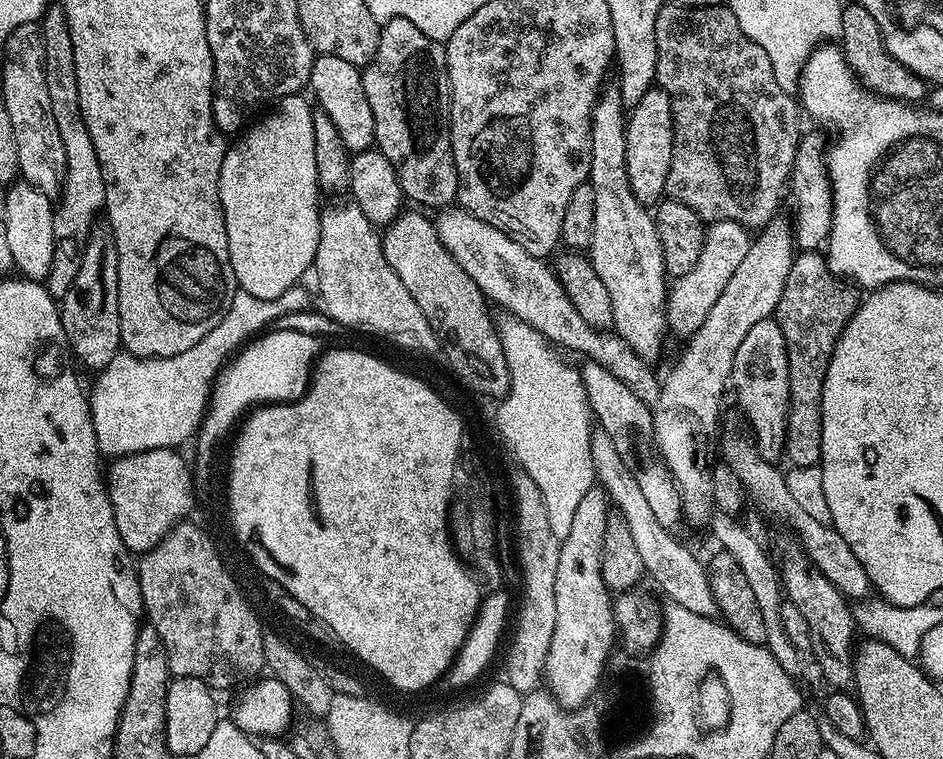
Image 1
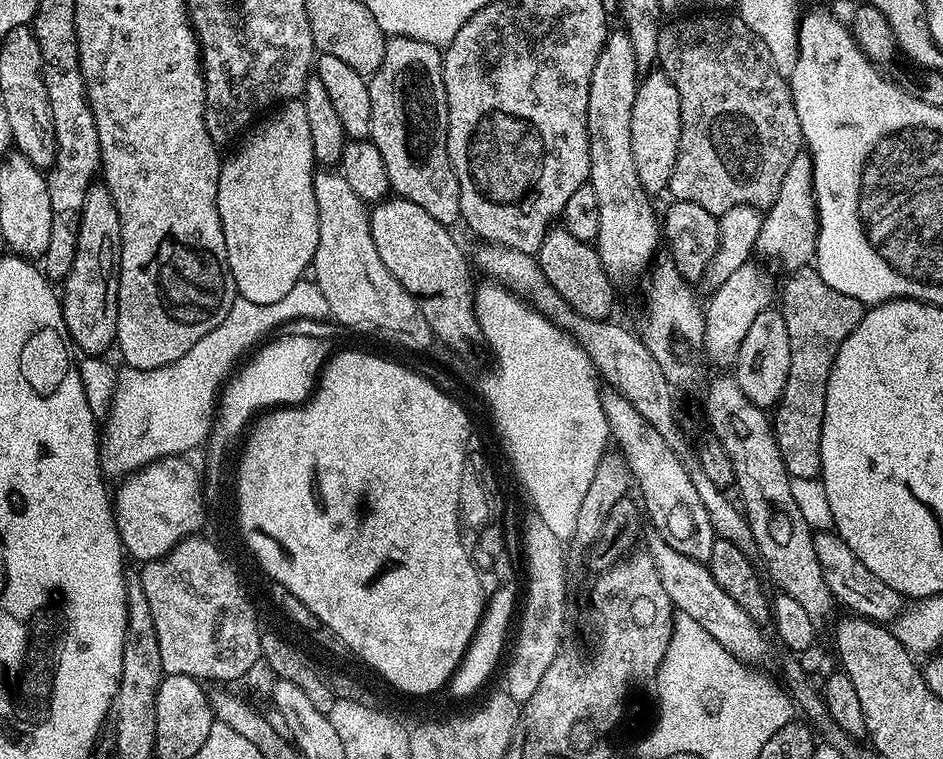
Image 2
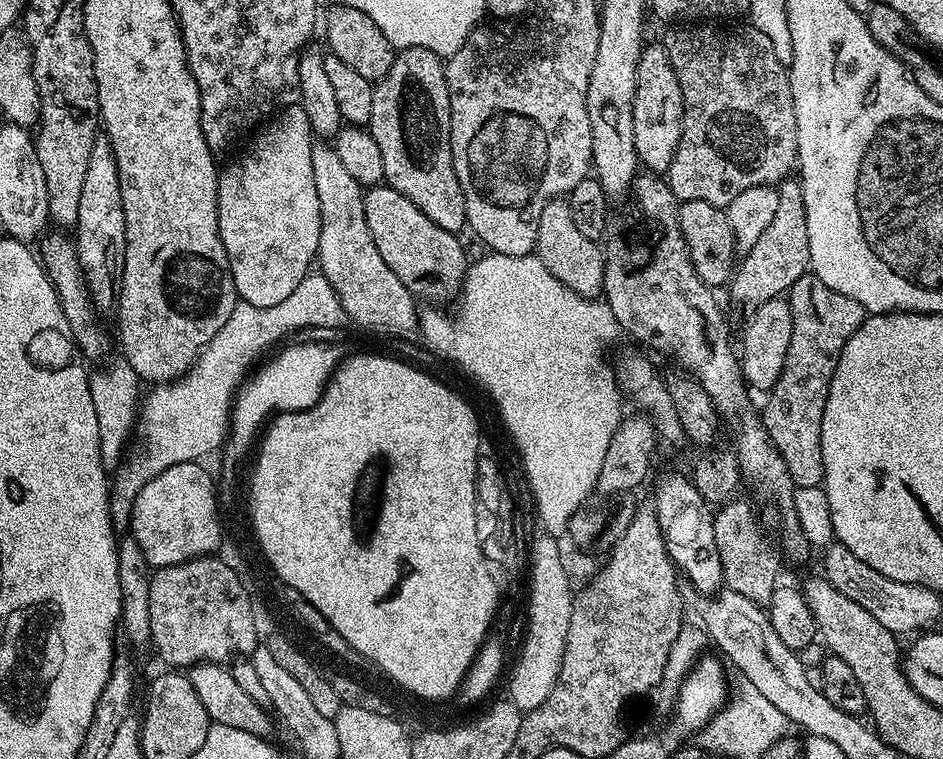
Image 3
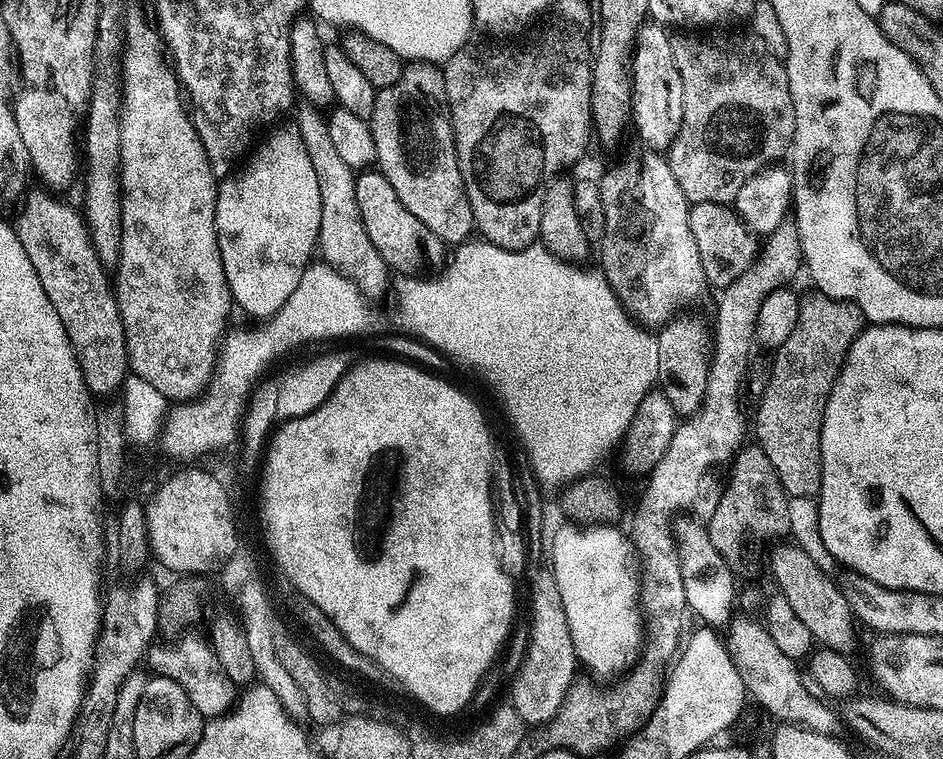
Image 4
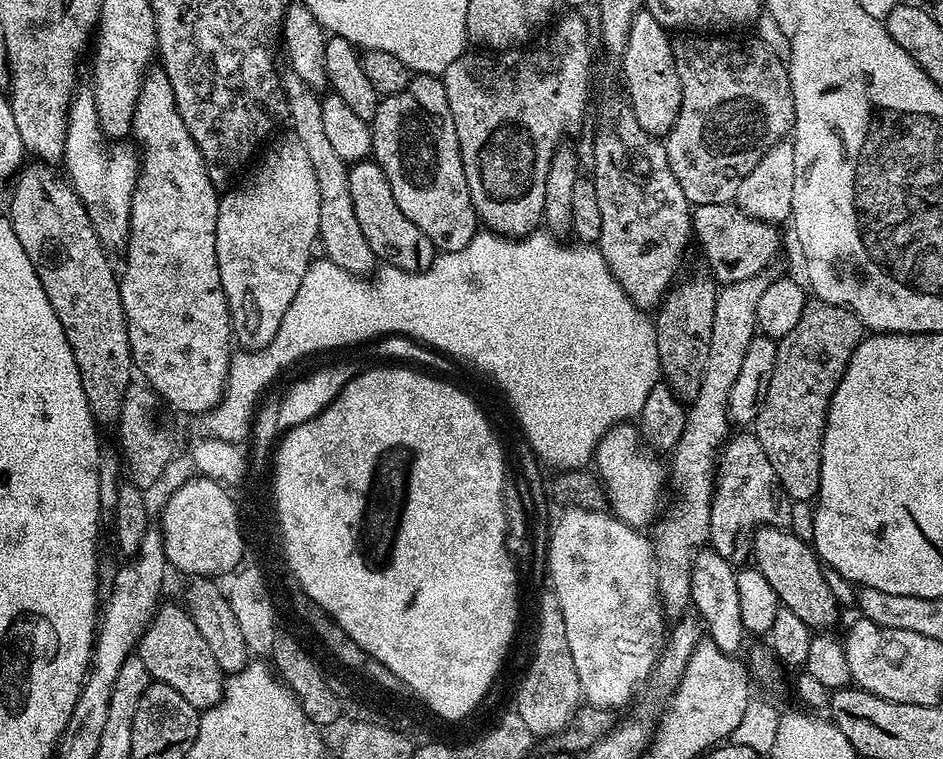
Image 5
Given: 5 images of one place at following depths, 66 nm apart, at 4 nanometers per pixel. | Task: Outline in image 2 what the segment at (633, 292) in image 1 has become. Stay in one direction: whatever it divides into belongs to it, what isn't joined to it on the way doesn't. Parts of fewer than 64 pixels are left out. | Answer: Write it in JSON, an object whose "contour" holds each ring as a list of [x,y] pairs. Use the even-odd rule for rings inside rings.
{"contour":[[[624,30],[609,31],[602,54],[598,54],[594,74],[590,74],[590,94],[586,106],[588,145],[590,146],[588,183],[594,186],[594,195],[598,197],[598,234],[594,247],[596,253],[602,258],[602,266],[609,274],[640,271],[643,273],[653,263],[657,255],[656,247],[659,244],[661,247],[662,244],[662,224],[658,219],[658,212],[652,209],[653,197],[642,186],[642,182],[638,182],[638,170],[634,167],[634,150],[630,147],[630,110],[634,110],[638,83],[636,74],[638,74],[638,67],[634,46],[631,45],[627,33]]]}

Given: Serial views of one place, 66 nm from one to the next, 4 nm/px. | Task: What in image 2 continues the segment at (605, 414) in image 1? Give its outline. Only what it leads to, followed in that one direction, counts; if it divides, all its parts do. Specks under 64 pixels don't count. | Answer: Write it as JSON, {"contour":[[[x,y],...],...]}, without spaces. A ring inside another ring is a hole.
{"contour":[[[604,390],[600,397],[602,410],[606,414],[609,437],[614,441],[615,447],[627,456],[638,488],[640,484],[640,492],[644,495],[642,508],[646,513],[647,523],[649,520],[656,527],[653,528],[655,535],[674,546],[678,554],[686,554],[686,558],[699,562],[707,562],[718,535],[695,489],[692,472],[684,469],[685,461],[666,446],[665,439],[622,393]]]}

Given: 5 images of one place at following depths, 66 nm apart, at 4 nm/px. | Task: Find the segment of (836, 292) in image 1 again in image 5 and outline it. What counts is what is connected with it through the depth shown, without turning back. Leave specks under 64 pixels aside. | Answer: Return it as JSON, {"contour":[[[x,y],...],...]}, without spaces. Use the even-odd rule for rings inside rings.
{"contour":[[[808,298],[804,301],[798,326],[794,326],[794,330],[790,330],[790,334],[783,336],[776,345],[777,358],[774,359],[773,373],[759,403],[754,421],[754,435],[762,450],[766,450],[766,458],[770,458],[770,466],[774,466],[774,474],[778,474],[778,482],[782,482],[784,493],[793,502],[812,502],[819,497],[822,442],[824,427],[828,421],[828,407],[834,390],[865,332],[864,325],[849,308],[843,308],[834,302]]]}

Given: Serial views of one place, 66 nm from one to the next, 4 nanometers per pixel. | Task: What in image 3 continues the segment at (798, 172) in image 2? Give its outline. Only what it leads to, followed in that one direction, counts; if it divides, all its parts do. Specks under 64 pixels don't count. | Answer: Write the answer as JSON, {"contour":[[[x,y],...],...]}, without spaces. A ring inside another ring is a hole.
{"contour":[[[785,178],[776,188],[778,206],[774,219],[766,231],[754,242],[749,252],[743,253],[730,281],[732,300],[745,310],[762,306],[762,302],[783,297],[810,268],[810,238],[806,234],[806,206],[802,202],[800,181]],[[744,260],[744,261],[743,261]]]}

